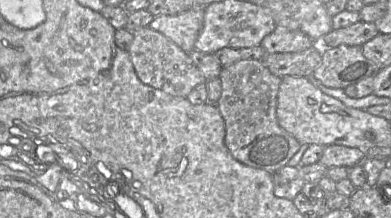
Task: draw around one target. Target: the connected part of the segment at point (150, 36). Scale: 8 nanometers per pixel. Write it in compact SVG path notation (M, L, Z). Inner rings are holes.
M149 27L133 31L133 39L127 50L139 80L150 87L171 96L187 98L198 85L207 81L193 64L189 53L184 52L170 39Z

